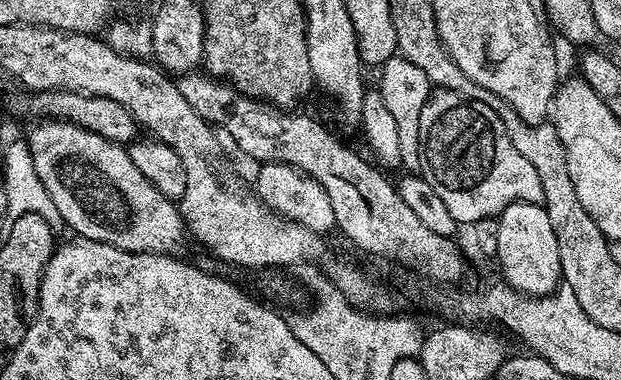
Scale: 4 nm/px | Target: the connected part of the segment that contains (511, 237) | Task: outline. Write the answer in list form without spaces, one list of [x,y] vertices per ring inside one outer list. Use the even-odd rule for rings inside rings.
[[[512,203],[496,216],[498,223],[498,251],[496,262],[501,262],[504,282],[525,295],[548,295],[562,282],[559,261],[559,241],[555,241],[555,229],[551,229],[551,217],[547,217],[540,203]]]

